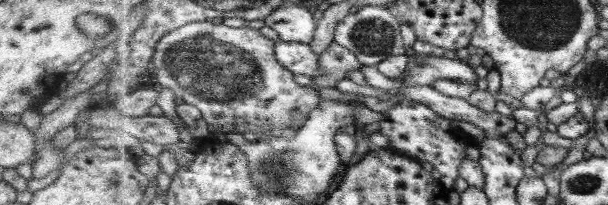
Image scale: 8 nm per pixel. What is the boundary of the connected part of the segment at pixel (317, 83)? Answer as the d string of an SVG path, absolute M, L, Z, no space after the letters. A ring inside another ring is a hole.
M335 41L321 55L321 69L325 74L312 79L314 83L311 85L312 90L318 94L320 88L336 88L342 79L348 77L350 71L361 70L363 66L359 55Z

